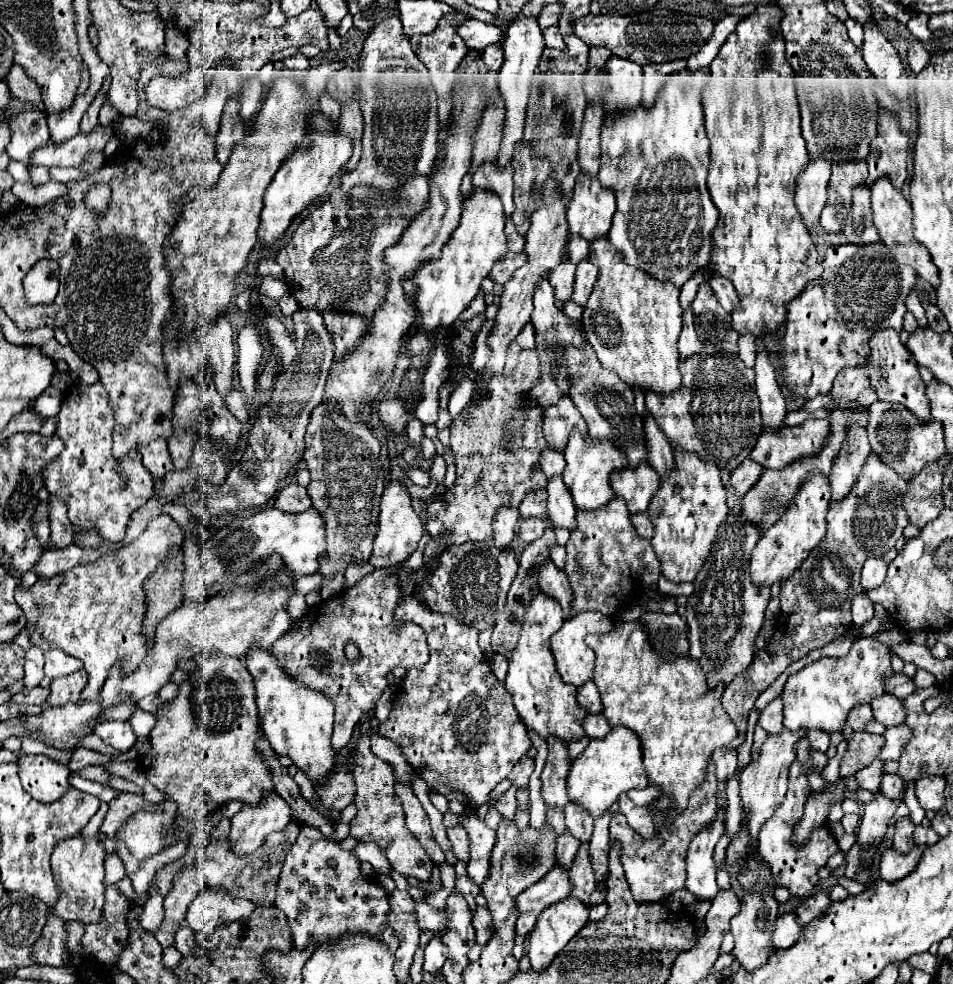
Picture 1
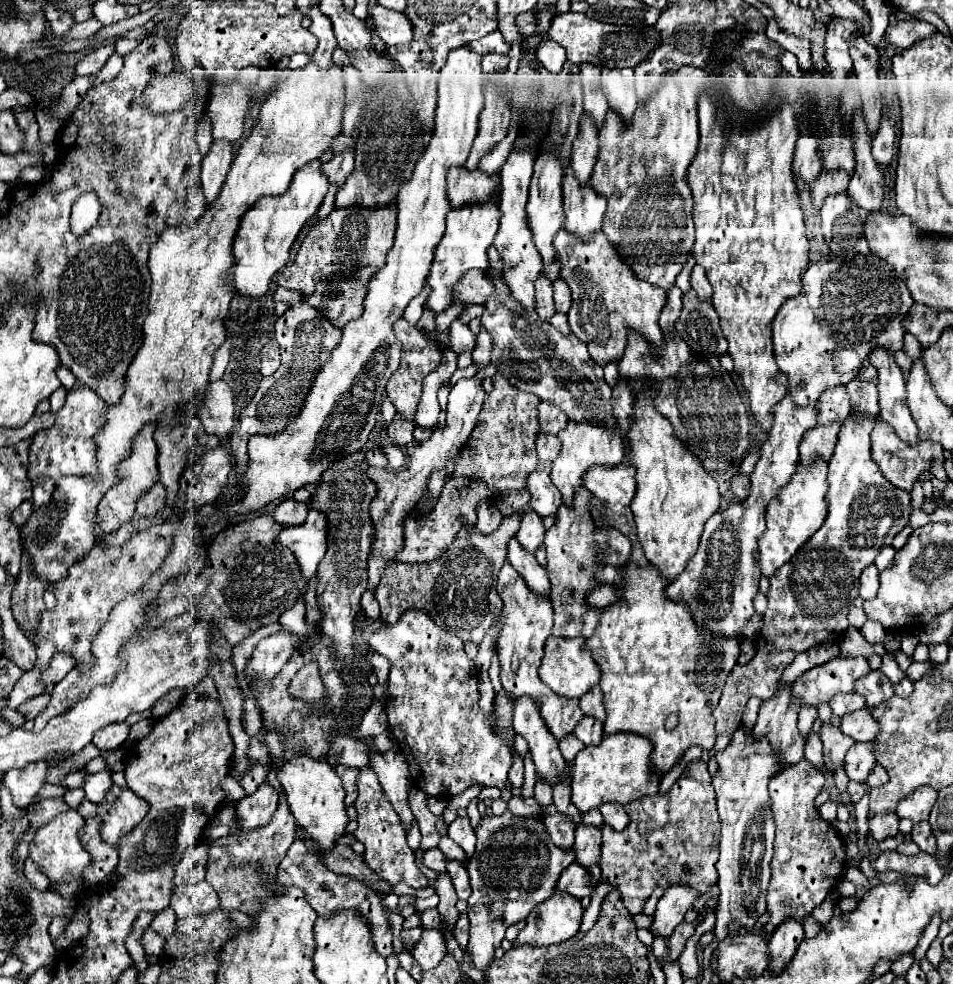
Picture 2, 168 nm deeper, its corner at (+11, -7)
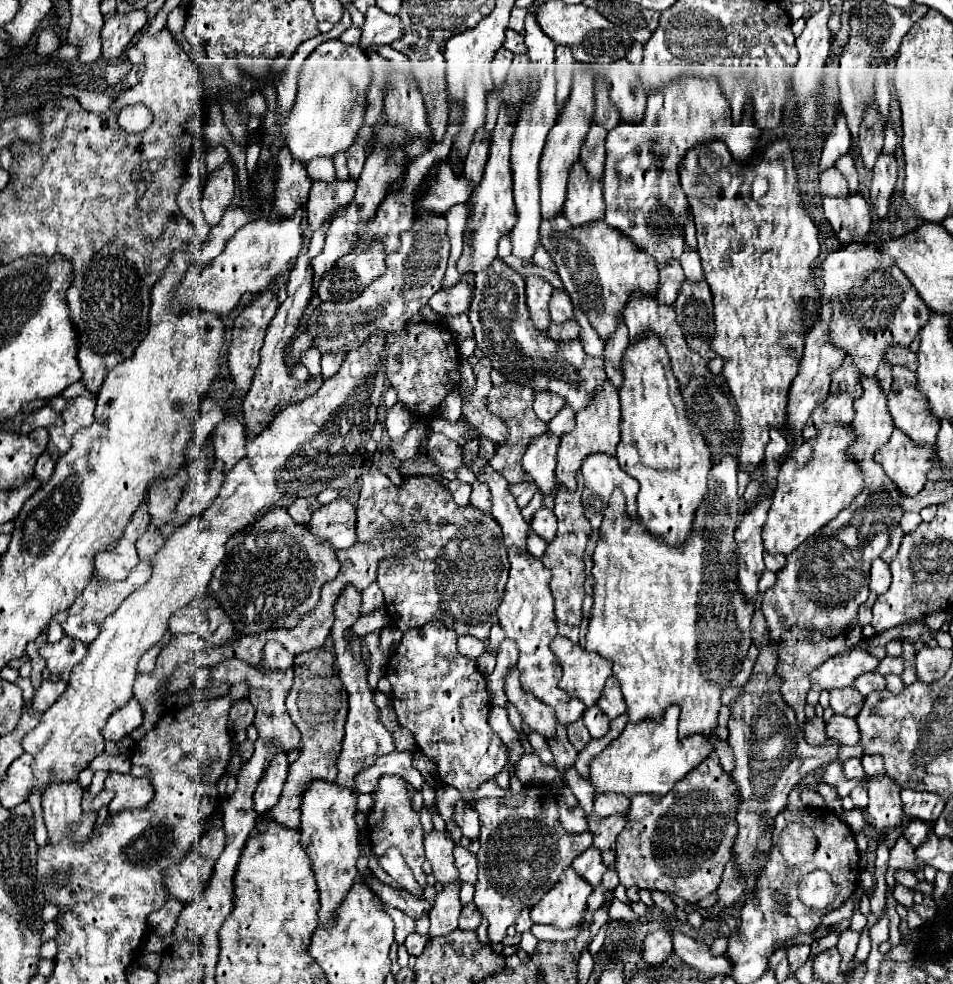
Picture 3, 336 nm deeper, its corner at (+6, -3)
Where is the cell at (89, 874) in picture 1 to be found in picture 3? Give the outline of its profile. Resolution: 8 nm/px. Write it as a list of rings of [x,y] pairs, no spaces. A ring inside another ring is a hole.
[[[78,781],[70,783],[50,783],[42,793],[44,823],[48,829],[48,841],[58,843],[68,825],[74,825],[72,835],[86,839],[98,817],[96,811],[84,813],[80,807],[84,789]]]

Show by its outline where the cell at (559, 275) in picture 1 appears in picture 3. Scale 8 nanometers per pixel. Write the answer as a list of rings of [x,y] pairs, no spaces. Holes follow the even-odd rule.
[[[540,277],[526,279],[526,305],[534,327],[540,331],[546,331],[550,327],[550,313],[548,313],[550,297],[552,289],[550,285],[546,285],[546,281],[542,281]]]

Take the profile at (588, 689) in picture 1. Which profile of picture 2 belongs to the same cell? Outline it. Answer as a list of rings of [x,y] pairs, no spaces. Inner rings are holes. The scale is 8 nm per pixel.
[[[599,685],[591,687],[589,693],[585,693],[585,695],[579,697],[579,707],[581,707],[581,711],[583,711],[585,715],[589,715],[589,717],[595,717],[595,719],[599,719],[599,721],[605,719],[605,707],[603,707],[603,697],[601,697]]]

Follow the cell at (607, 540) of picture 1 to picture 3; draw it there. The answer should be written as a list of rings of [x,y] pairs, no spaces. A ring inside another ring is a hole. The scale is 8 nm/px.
[[[578,473],[578,487],[576,491],[568,491],[566,487],[558,489],[556,495],[556,505],[554,505],[554,513],[558,517],[558,535],[556,539],[546,547],[546,553],[542,555],[542,563],[546,569],[552,571],[552,595],[554,595],[554,613],[556,613],[556,625],[558,625],[558,633],[568,637],[568,639],[578,639],[578,631],[580,631],[580,623],[582,623],[582,601],[586,597],[584,591],[584,581],[586,581],[586,573],[584,573],[584,549],[586,549],[586,541],[592,533],[588,519],[582,513],[582,503],[580,503],[580,495],[582,495],[582,475]]]

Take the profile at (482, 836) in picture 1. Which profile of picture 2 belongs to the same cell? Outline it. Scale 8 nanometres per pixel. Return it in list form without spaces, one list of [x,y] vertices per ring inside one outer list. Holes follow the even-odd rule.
[[[457,817],[449,829],[447,829],[447,835],[465,851],[465,861],[463,865],[467,865],[467,861],[473,857],[475,853],[475,831],[473,827],[469,825],[469,817]]]

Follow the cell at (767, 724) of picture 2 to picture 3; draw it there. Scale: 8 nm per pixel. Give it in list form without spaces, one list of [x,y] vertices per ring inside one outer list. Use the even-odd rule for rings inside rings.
[[[848,623],[846,629],[838,631],[838,633],[822,633],[822,631],[816,631],[816,629],[808,629],[808,627],[792,627],[788,631],[782,633],[780,637],[780,655],[778,655],[778,667],[776,667],[776,673],[784,679],[784,685],[782,685],[782,695],[786,699],[786,703],[796,711],[796,717],[798,717],[798,723],[802,727],[802,719],[806,719],[804,715],[804,707],[802,703],[806,701],[806,693],[810,689],[810,679],[808,675],[820,667],[824,661],[828,661],[832,655],[838,655],[842,653],[844,649],[848,647],[854,647],[862,641],[862,627],[858,623]]]

